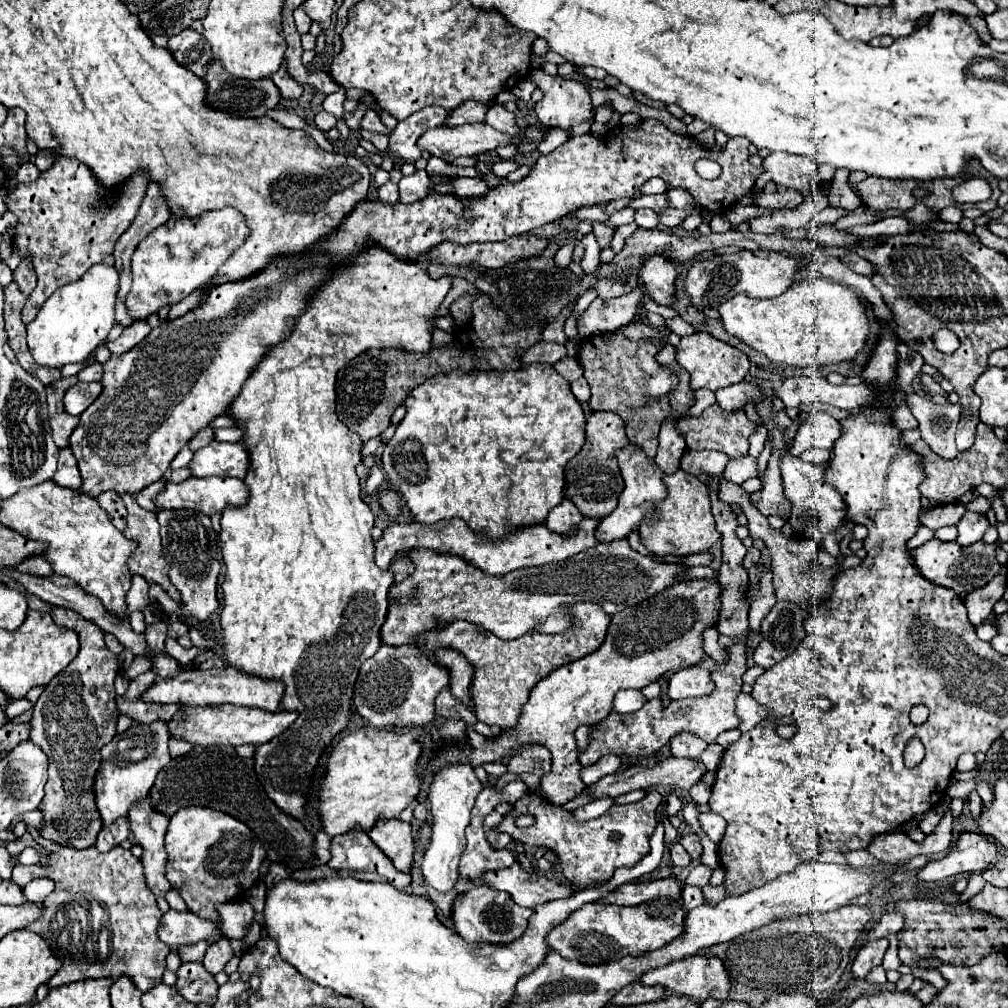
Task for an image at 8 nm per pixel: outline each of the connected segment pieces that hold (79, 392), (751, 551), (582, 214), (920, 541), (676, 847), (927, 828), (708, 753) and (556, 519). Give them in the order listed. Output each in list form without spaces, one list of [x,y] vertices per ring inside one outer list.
[[[77,383],[63,395],[63,407],[71,415],[81,415],[101,393],[101,383]]]
[[[745,539],[743,545],[747,547],[747,555],[745,555],[745,559],[743,559],[743,567],[745,567],[745,569],[751,569],[751,567],[759,561],[759,551],[753,547],[753,541],[751,541],[751,539]]]
[[[583,207],[583,209],[577,209],[573,215],[579,217],[581,221],[583,221],[583,219],[599,221],[599,223],[607,223],[607,221],[609,221],[609,215],[607,215],[601,207]]]
[[[920,525],[919,529],[915,533],[915,535],[907,542],[907,548],[909,550],[916,549],[921,545],[925,544],[927,541],[935,538],[934,531],[925,527],[924,525]]]
[[[679,841],[671,845],[671,861],[675,867],[689,867],[691,865],[691,857],[687,855],[687,851],[683,849],[683,845]]]
[[[931,809],[931,811],[923,813],[923,821],[919,823],[919,829],[921,829],[925,835],[931,835],[939,821],[941,821],[941,815],[939,815],[937,811],[933,811],[933,809]]]
[[[713,743],[713,745],[709,745],[709,747],[703,751],[701,761],[703,761],[703,765],[705,765],[709,771],[715,771],[717,765],[719,765],[719,761],[721,761],[721,755],[723,755],[723,747],[717,745],[717,743]]]
[[[563,499],[557,507],[551,509],[549,517],[547,517],[547,527],[555,533],[571,533],[577,523],[583,519],[583,515],[579,513],[579,509],[569,501],[569,499]]]

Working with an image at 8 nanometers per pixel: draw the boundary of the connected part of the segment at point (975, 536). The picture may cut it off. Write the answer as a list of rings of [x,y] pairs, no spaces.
[[[967,511],[961,521],[957,523],[957,529],[959,529],[959,535],[957,535],[957,543],[959,545],[973,545],[975,541],[979,541],[983,537],[983,533],[989,529],[989,521],[983,513],[973,513],[973,511]]]

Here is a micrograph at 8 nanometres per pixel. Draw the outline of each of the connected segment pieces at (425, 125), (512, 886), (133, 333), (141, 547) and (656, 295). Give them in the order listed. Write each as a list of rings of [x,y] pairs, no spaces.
[[[431,105],[431,107],[425,107],[425,109],[417,111],[417,113],[413,113],[407,119],[399,121],[393,135],[389,137],[387,155],[383,157],[383,163],[379,167],[385,169],[385,171],[391,171],[395,167],[397,159],[417,161],[417,139],[427,129],[443,125],[447,115],[449,115],[447,109],[443,109],[439,105]]]
[[[513,863],[507,869],[489,871],[489,873],[481,875],[477,881],[459,879],[455,885],[455,891],[459,895],[463,895],[463,891],[469,891],[475,883],[483,883],[491,889],[505,891],[515,899],[517,905],[523,905],[523,907],[537,907],[541,903],[569,897],[573,893],[567,885],[555,883],[555,881],[547,879],[545,875],[527,873],[519,863]]]
[[[139,321],[139,323],[133,323],[129,327],[123,329],[123,335],[117,337],[115,341],[109,341],[107,347],[111,353],[125,353],[129,349],[133,349],[135,345],[139,345],[147,335],[151,333],[151,327],[147,321]]]
[[[123,495],[123,501],[125,501],[125,507],[127,507],[127,511],[129,511],[129,515],[127,515],[127,527],[125,527],[123,535],[125,535],[127,539],[131,539],[131,541],[137,543],[137,549],[131,553],[131,559],[129,559],[129,571],[131,571],[131,575],[141,575],[149,585],[153,585],[153,583],[155,583],[155,585],[161,585],[173,599],[181,601],[181,599],[179,599],[179,597],[181,597],[179,591],[171,585],[171,579],[169,579],[169,575],[167,575],[169,567],[167,567],[165,557],[163,557],[163,553],[161,553],[161,537],[159,537],[157,513],[139,507],[133,495]]]
[[[653,255],[643,261],[639,269],[641,285],[645,287],[645,295],[653,297],[659,305],[671,305],[673,303],[673,281],[675,281],[675,261]]]

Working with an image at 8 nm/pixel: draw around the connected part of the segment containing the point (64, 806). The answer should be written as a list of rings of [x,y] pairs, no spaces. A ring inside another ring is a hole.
[[[55,607],[51,617],[57,625],[69,625],[69,629],[79,635],[81,649],[79,657],[51,679],[33,707],[31,741],[49,757],[49,781],[43,803],[39,805],[39,811],[43,811],[43,829],[39,829],[39,833],[61,847],[87,849],[95,845],[97,833],[103,827],[99,811],[95,811],[93,783],[101,765],[101,747],[117,733],[115,677],[121,665],[117,655],[105,647],[105,633],[93,623],[87,623],[79,613]]]

